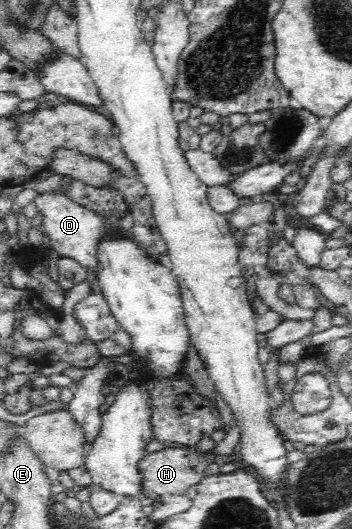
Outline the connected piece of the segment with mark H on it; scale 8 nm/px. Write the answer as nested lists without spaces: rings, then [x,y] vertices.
[[[186,446],[146,452],[145,456],[138,461],[138,472],[142,476],[142,497],[148,498],[151,503],[168,495],[185,495],[189,488],[205,479],[205,470],[210,461],[211,457],[208,454]]]

